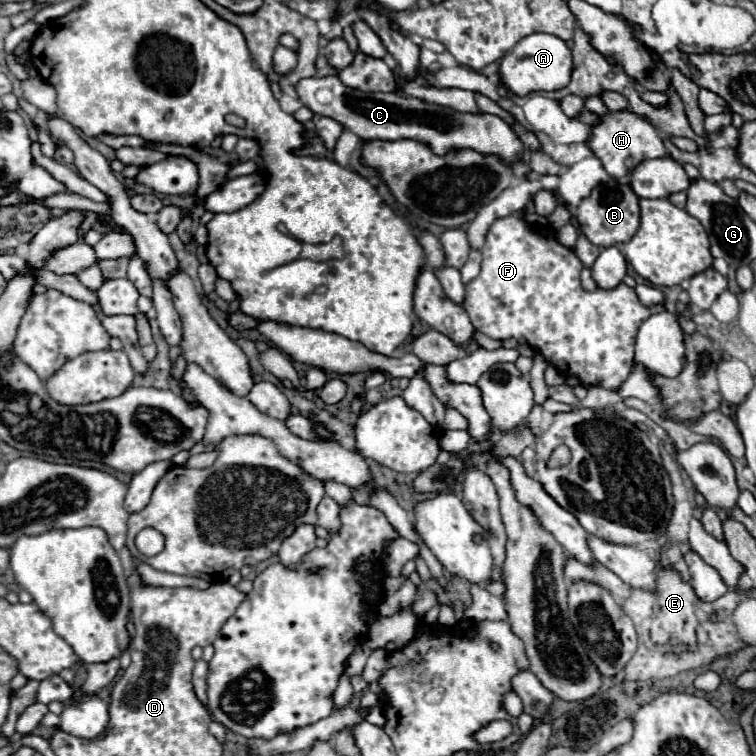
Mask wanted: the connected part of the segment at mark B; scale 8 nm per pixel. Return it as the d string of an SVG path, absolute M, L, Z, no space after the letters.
M618 181L598 185L586 199L582 199L582 203L574 211L574 217L580 225L580 231L596 247L610 247L610 245L626 243L632 239L634 231L638 231L638 225L640 225L638 195L632 191L630 185L624 185Z

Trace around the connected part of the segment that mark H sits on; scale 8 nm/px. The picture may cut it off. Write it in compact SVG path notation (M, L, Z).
M632 111L604 115L602 123L594 125L592 137L588 139L588 147L594 151L594 155L598 155L604 169L616 179L630 175L632 169L646 159L656 159L656 157L666 155L666 149L662 145L658 131L646 119L634 115Z

